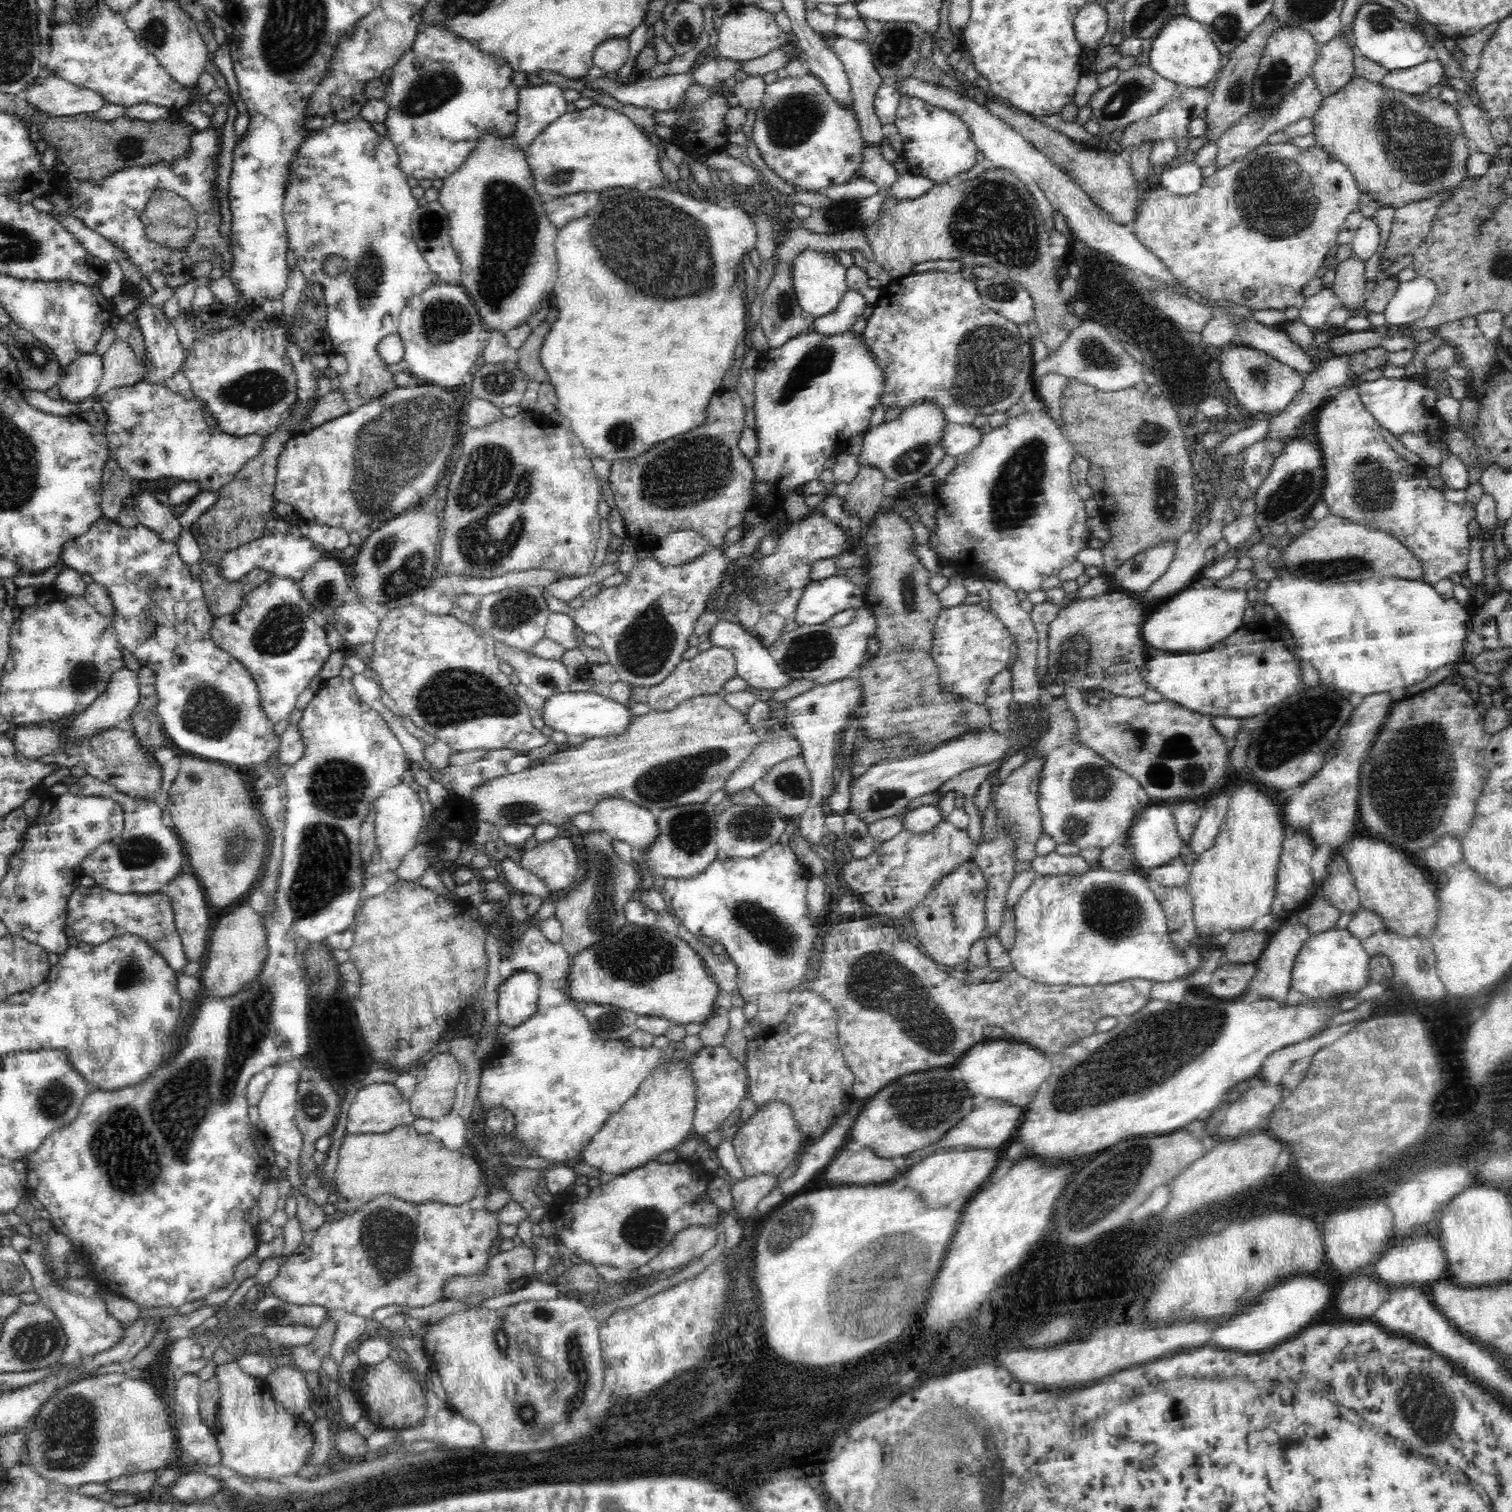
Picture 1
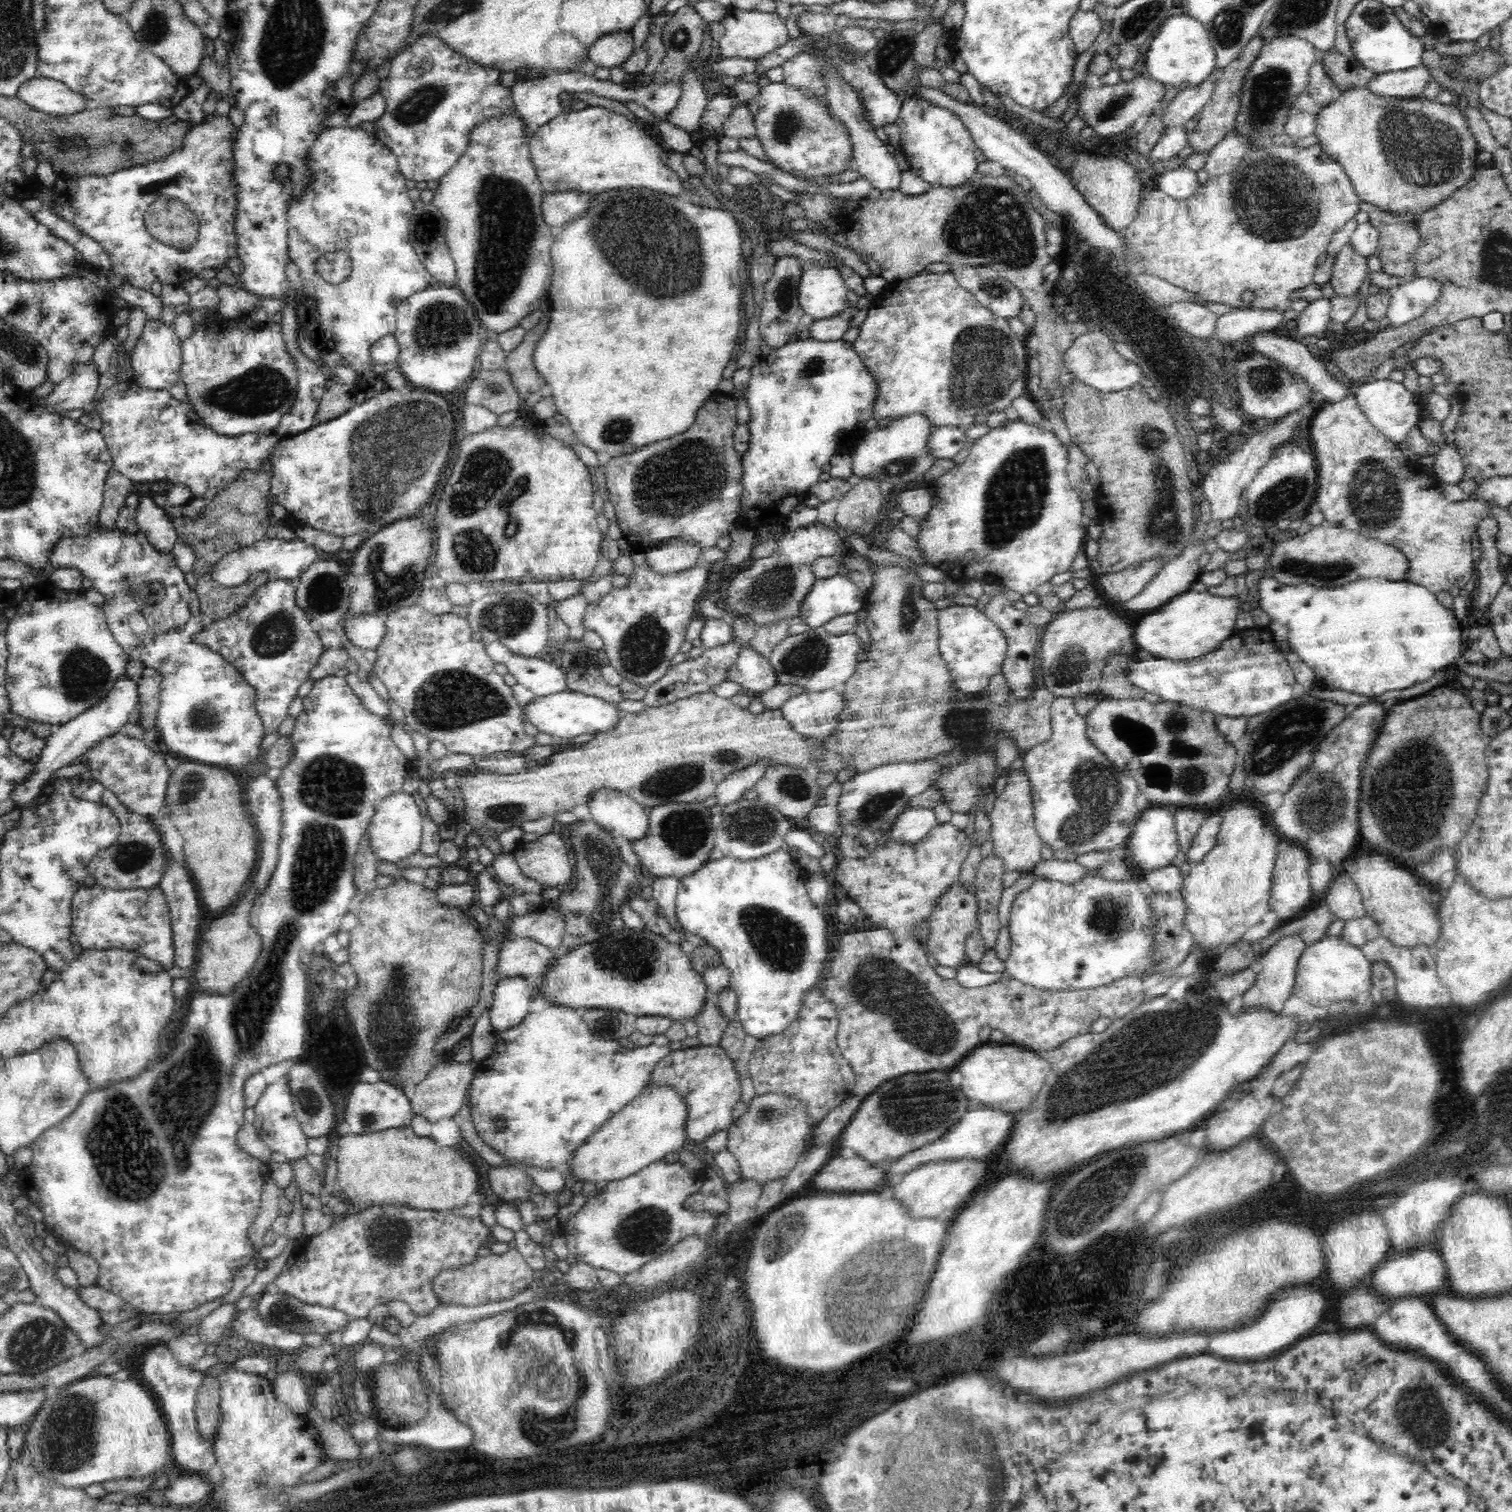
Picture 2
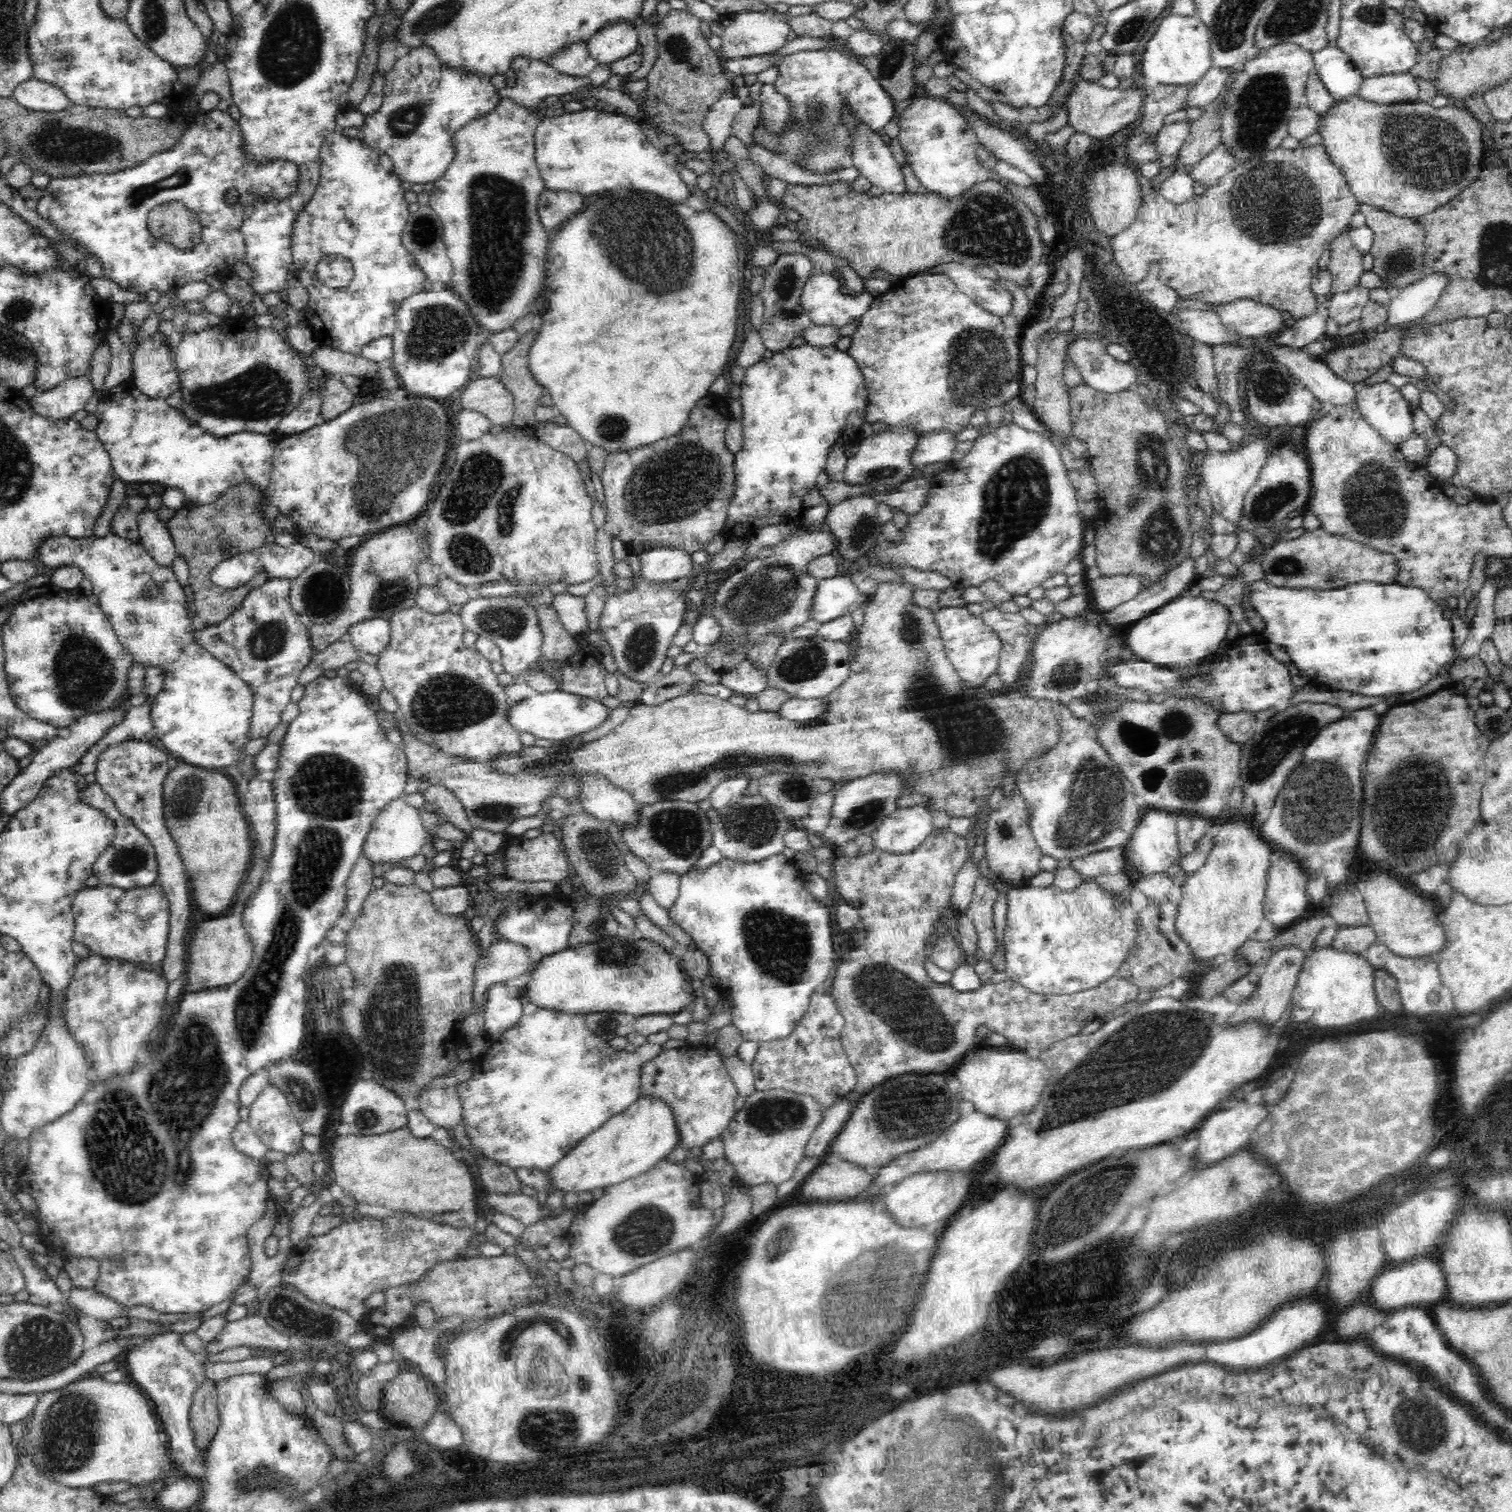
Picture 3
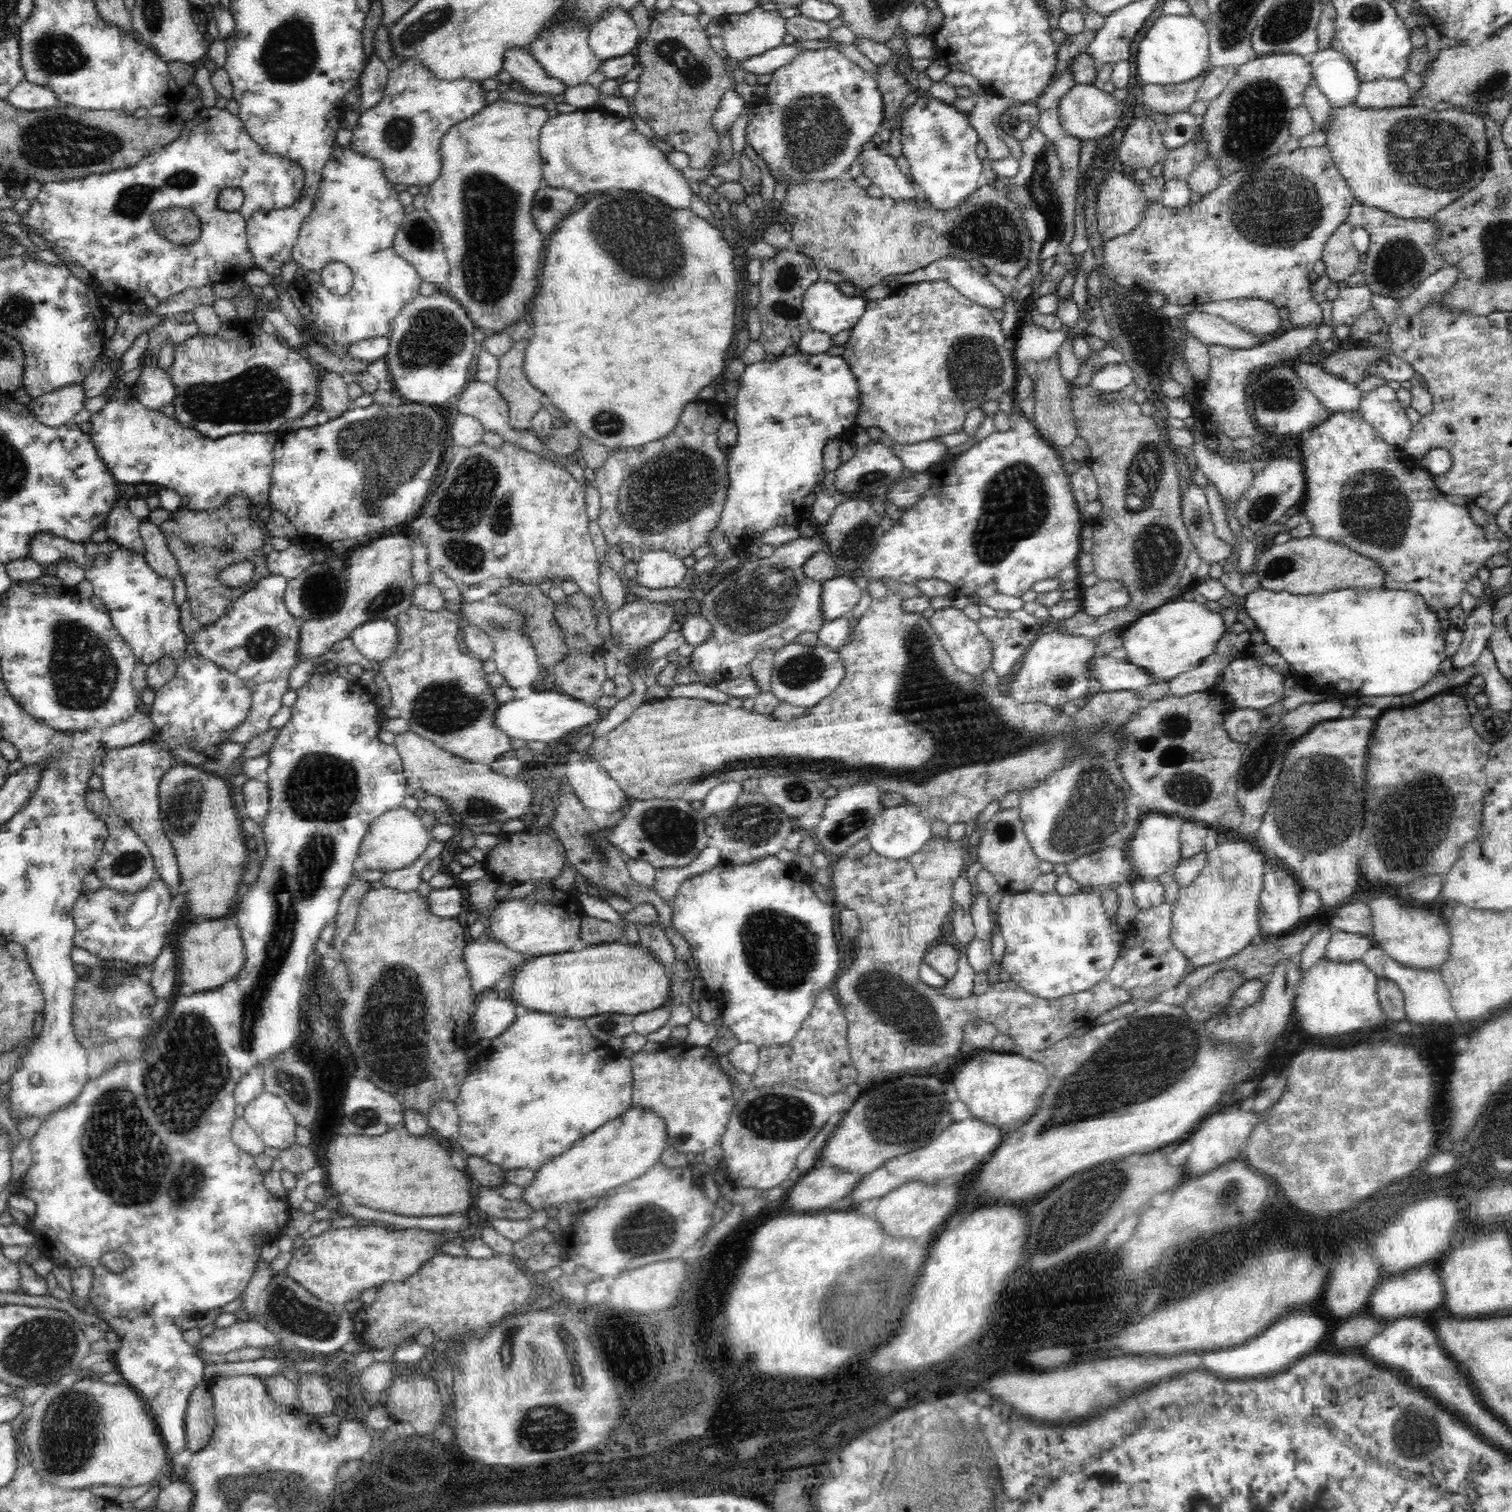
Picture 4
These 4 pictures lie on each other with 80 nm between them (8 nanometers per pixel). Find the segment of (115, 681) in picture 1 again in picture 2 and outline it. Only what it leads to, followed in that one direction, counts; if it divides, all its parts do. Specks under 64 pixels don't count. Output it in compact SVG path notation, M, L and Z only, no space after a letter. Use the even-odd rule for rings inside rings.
M122 674L114 682L114 688L111 688L106 698L102 698L92 708L84 710L76 718L66 722L66 724L55 727L47 738L45 747L37 756L38 762L33 764L33 774L13 788L13 805L21 808L31 800L34 800L41 793L44 782L58 768L74 764L74 760L78 760L78 756L86 753L86 750L92 748L96 742L120 730L128 722L128 718L130 718L130 714L132 714L132 710L134 710L134 706L138 702L138 695L139 685L134 683L126 674Z

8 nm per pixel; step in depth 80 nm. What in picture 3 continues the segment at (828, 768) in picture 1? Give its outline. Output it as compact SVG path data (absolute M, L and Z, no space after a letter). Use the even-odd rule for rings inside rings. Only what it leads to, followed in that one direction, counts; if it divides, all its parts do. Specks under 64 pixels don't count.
M826 697L790 698L780 707L779 715L789 721L798 721L804 727L821 725L819 718L827 711Z

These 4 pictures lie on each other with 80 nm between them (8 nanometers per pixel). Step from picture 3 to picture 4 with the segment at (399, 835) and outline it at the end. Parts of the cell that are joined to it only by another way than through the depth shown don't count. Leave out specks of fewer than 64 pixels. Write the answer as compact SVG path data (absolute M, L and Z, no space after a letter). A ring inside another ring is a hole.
M399 805L398 808L392 808L373 820L360 843L357 865L366 870L388 873L407 868L418 860L432 839L426 826L420 821L419 813Z

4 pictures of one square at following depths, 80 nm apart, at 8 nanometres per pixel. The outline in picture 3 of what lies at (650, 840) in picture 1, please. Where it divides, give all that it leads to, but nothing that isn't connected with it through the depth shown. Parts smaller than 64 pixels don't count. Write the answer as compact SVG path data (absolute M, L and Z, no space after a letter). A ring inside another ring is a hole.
M584 776L582 785L578 806L599 822L620 824L622 830L636 828L640 823L639 804L626 791L615 787L608 779Z

